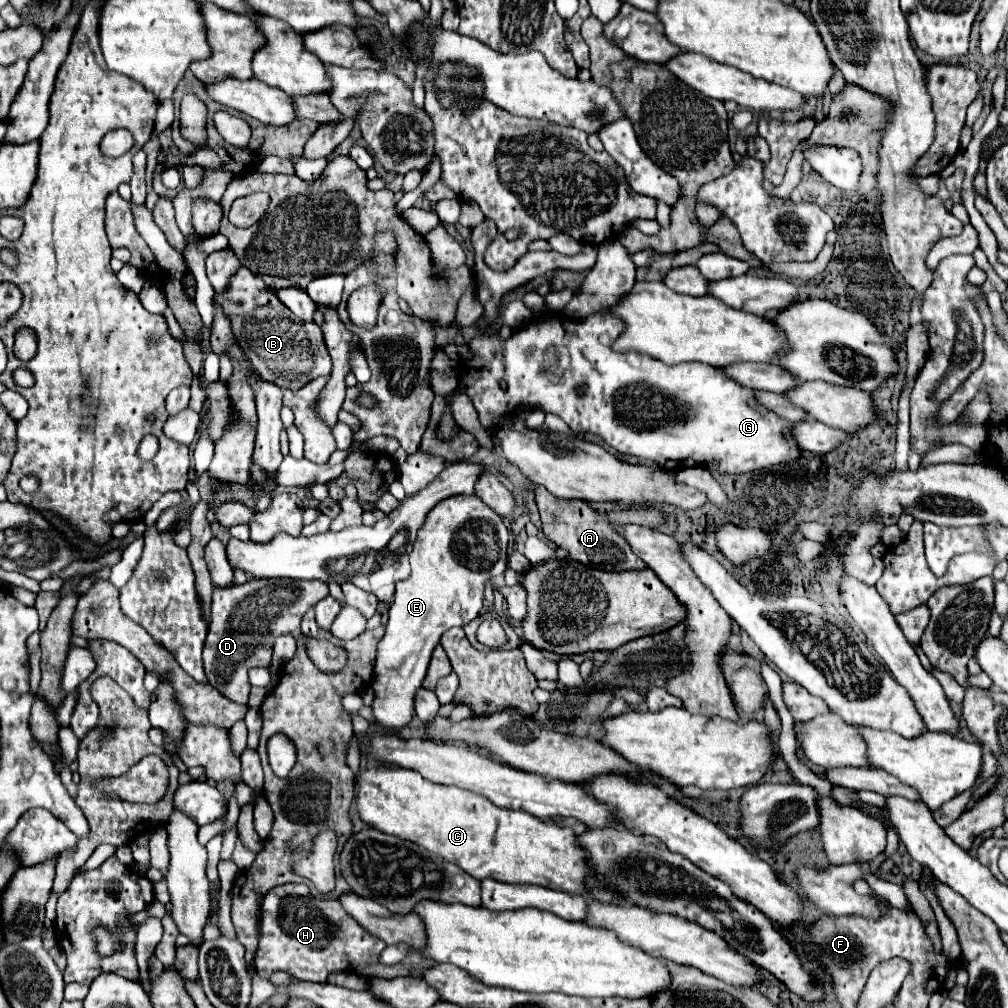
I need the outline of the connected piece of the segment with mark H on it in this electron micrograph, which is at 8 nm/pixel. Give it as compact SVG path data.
M281 884L267 892L267 916L261 918L259 948L257 948L253 962L255 962L261 978L269 978L273 972L285 970L299 980L325 982L331 972L341 972L341 970L345 972L345 970L353 970L357 966L377 964L379 952L385 946L387 944L381 938L369 934L363 926L359 926L357 920L343 910L339 900L313 898L305 884Z

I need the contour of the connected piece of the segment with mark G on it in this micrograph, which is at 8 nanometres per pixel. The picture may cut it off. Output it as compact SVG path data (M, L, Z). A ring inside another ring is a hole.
M601 314L589 316L589 320L583 322L575 322L565 316L561 316L561 320L551 318L513 332L507 340L491 334L477 336L469 344L473 360L465 366L463 380L457 390L471 396L485 430L489 430L493 416L511 414L519 406L541 408L543 412L553 412L563 418L573 432L599 434L617 452L653 460L667 472L717 464L719 474L745 474L801 458L803 450L797 440L793 440L793 426L787 420L781 420L775 412L757 404L753 390L741 386L733 378L729 380L725 372L721 374L721 370L709 364L667 366L647 354L617 352L613 350L613 344L623 330L623 320L613 314ZM499 380L507 380L507 392L499 388ZM581 386L585 388L583 396L577 394L577 388Z

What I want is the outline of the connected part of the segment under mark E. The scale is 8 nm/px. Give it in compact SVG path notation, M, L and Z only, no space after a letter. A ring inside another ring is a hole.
M451 496L433 508L417 534L415 548L411 552L411 576L401 580L395 590L395 600L389 608L389 620L385 626L385 636L377 646L377 662L373 668L371 688L375 692L373 722L379 724L385 732L395 732L405 728L415 714L413 702L417 690L425 680L425 672L431 660L433 648L439 644L443 632L453 626L465 626L479 616L483 604L483 586L489 578L495 578L507 570L507 542L509 530L503 524L501 516L495 514L489 506L477 496Z

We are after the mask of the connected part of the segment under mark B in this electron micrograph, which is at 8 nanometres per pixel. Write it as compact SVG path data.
M239 268L229 280L225 292L215 292L213 302L221 306L223 314L229 318L237 346L265 382L277 384L279 388L299 390L311 380L331 374L331 360L329 352L325 352L321 328L315 322L297 320L297 316L277 300L263 280L247 268Z

